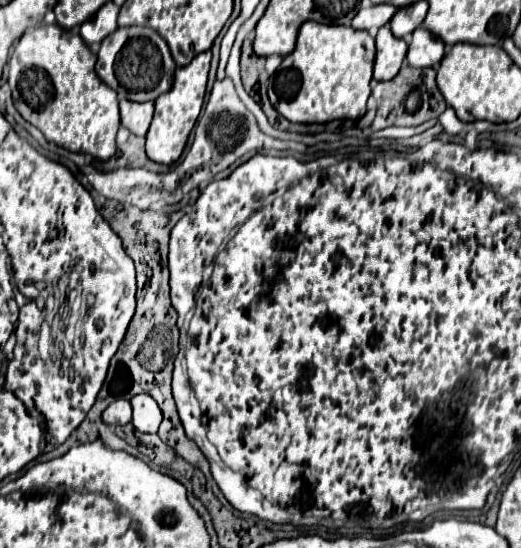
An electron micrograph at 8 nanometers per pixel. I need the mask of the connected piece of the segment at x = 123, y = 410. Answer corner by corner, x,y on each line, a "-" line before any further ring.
117,399
113,401
103,413
103,423
107,425
127,425
131,421
131,403
125,401
125,399

